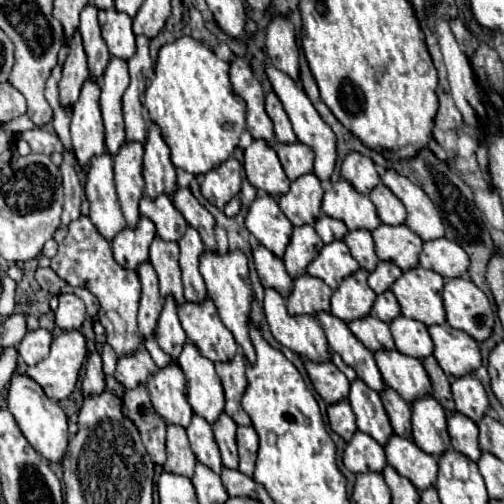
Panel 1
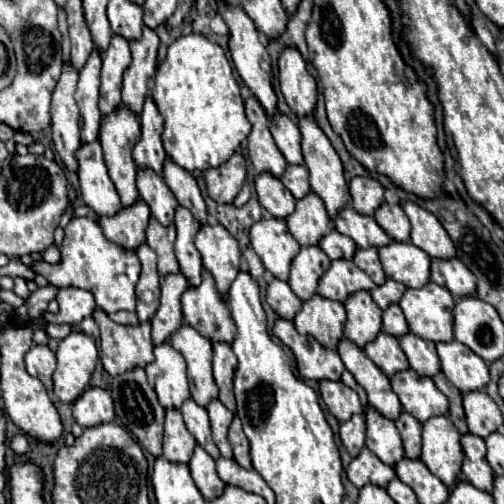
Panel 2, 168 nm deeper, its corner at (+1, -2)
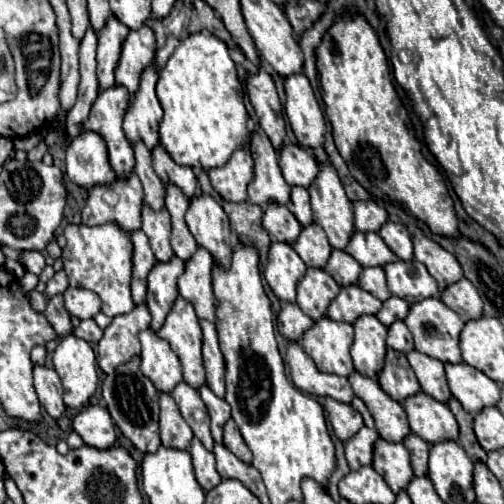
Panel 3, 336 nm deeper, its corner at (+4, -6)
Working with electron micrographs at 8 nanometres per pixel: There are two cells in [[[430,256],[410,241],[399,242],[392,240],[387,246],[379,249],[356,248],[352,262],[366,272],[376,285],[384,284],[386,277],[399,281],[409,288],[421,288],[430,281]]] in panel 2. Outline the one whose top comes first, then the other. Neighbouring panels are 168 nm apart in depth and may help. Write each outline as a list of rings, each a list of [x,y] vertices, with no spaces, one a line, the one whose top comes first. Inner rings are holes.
[[[392,240],[378,249],[386,277],[409,288],[421,288],[430,281],[431,259],[427,252],[410,241]]]
[[[358,247],[356,248],[352,262],[354,262],[358,268],[361,268],[363,272],[366,272],[376,285],[384,284],[386,275],[379,260],[378,249],[375,249],[375,247]]]

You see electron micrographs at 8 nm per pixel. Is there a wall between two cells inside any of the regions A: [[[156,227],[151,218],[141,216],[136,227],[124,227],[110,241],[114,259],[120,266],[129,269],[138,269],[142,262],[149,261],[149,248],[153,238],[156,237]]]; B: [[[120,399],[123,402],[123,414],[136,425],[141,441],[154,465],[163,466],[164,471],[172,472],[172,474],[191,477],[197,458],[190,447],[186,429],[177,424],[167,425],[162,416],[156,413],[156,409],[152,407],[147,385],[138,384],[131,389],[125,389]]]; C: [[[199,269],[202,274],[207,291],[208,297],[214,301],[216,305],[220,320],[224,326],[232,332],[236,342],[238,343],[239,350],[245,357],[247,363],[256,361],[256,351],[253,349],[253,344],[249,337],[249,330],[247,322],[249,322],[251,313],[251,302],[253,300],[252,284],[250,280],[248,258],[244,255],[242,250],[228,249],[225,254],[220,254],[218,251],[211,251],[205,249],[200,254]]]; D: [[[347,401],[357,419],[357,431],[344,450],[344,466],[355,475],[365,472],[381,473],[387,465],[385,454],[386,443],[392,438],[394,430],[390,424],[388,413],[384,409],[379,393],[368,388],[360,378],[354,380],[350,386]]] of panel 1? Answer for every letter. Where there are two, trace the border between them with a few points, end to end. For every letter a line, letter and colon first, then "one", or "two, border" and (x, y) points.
A: one
B: two, border (167, 425), (165, 436), (166, 458), (163, 465)
C: one
D: two, border (357, 431), (363, 431), (371, 435), (384, 447)

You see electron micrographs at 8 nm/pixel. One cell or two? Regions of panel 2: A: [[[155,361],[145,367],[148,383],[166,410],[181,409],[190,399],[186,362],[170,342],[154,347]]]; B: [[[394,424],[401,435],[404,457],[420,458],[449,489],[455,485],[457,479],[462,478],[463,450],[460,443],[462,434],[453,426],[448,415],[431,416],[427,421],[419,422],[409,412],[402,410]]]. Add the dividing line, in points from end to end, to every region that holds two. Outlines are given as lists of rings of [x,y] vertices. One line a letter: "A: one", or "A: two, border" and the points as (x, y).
A: one
B: two, border (422, 422), (421, 440), (420, 457)

